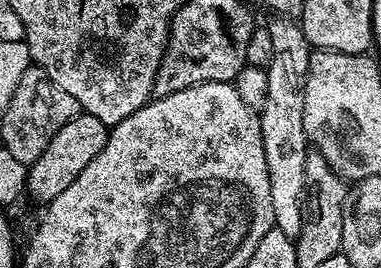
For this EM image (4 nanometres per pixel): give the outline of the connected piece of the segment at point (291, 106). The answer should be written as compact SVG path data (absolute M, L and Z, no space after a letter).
M275 17L266 24L269 37L273 37L273 61L269 61L269 65L265 68L269 77L269 89L265 92L265 105L259 111L259 120L261 121L261 141L265 141L265 165L269 165L269 198L273 201L273 217L275 218L275 226L281 229L281 233L292 237L298 235L299 230L303 228L303 208L305 206L305 157L309 150L309 140L305 133L305 81L309 73L309 57L312 53L312 46L307 42L302 26L296 20Z

